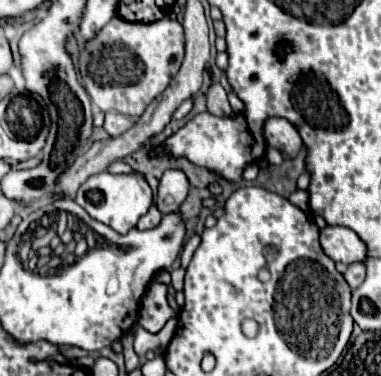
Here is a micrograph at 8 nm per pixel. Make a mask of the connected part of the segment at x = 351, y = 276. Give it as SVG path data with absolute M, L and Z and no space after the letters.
M353 262L353 264L347 268L347 272L345 272L343 276L345 276L347 284L351 286L351 290L355 290L355 288L363 282L363 276L365 276L365 264L363 264L363 262Z

